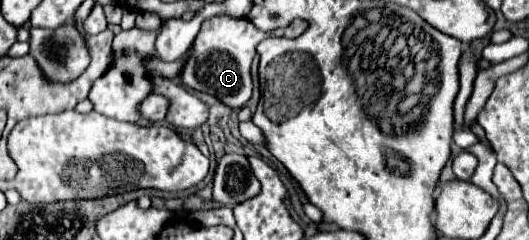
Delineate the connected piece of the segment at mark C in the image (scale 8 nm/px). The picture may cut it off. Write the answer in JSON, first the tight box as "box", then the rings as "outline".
{"box":[181,17,301,109],"outline":[[[213,17],[203,23],[195,43],[193,57],[187,59],[187,65],[181,73],[181,83],[193,91],[203,91],[217,97],[231,109],[243,109],[253,93],[251,83],[251,63],[257,55],[255,47],[267,37],[295,37],[301,33],[301,23],[293,23],[287,29],[259,31],[249,19],[233,17]]]}

